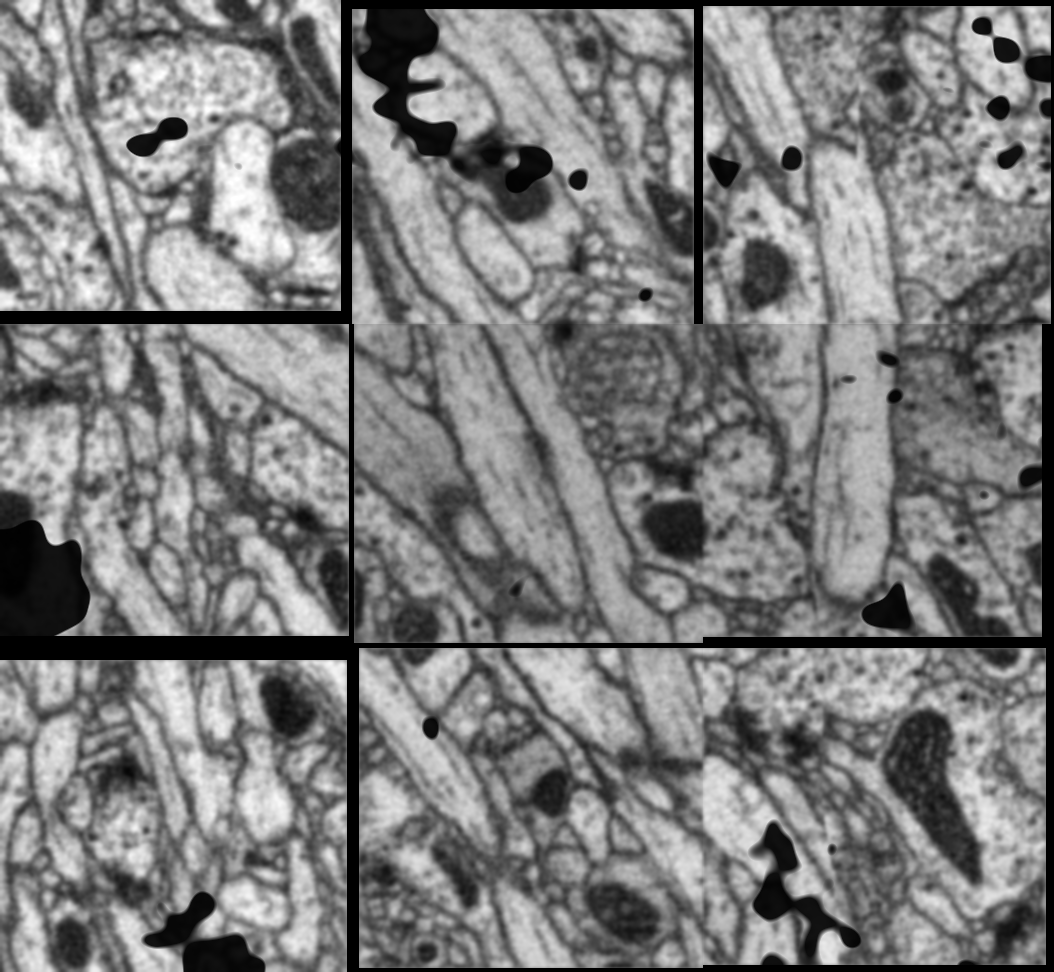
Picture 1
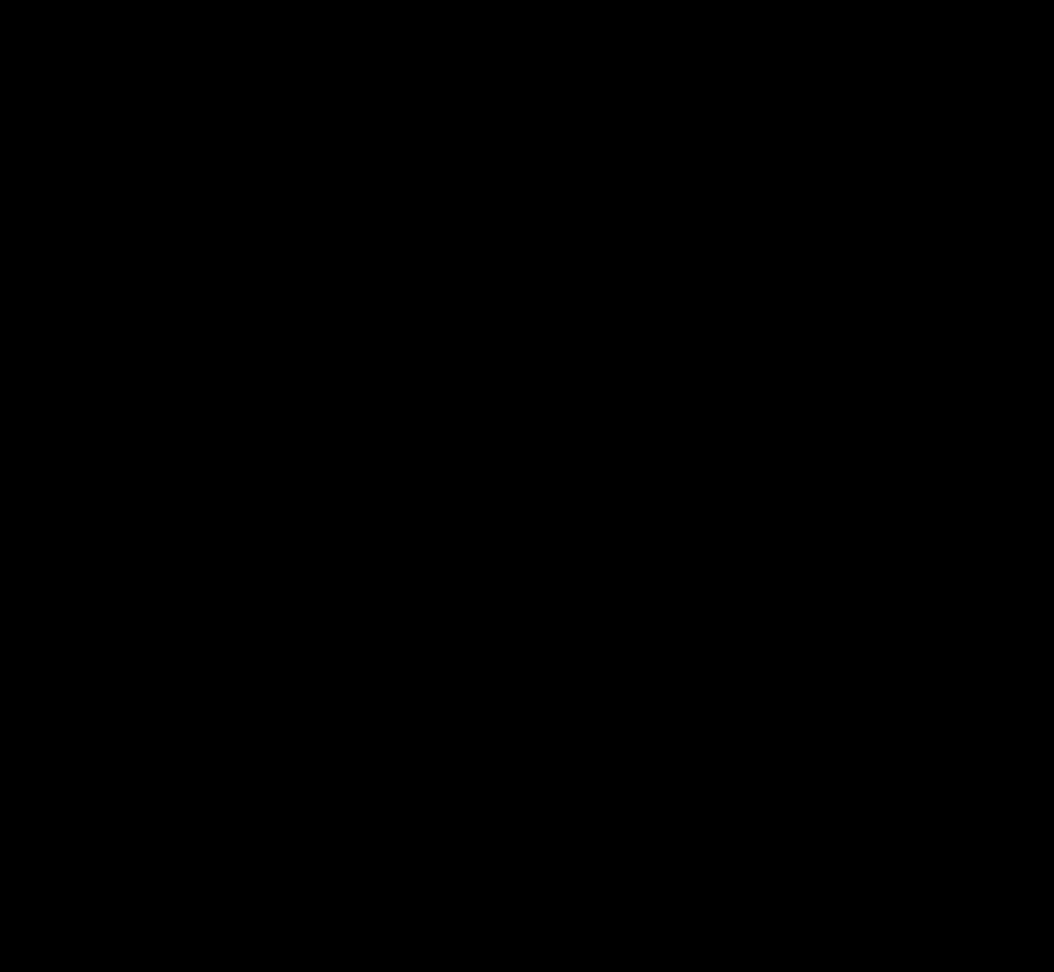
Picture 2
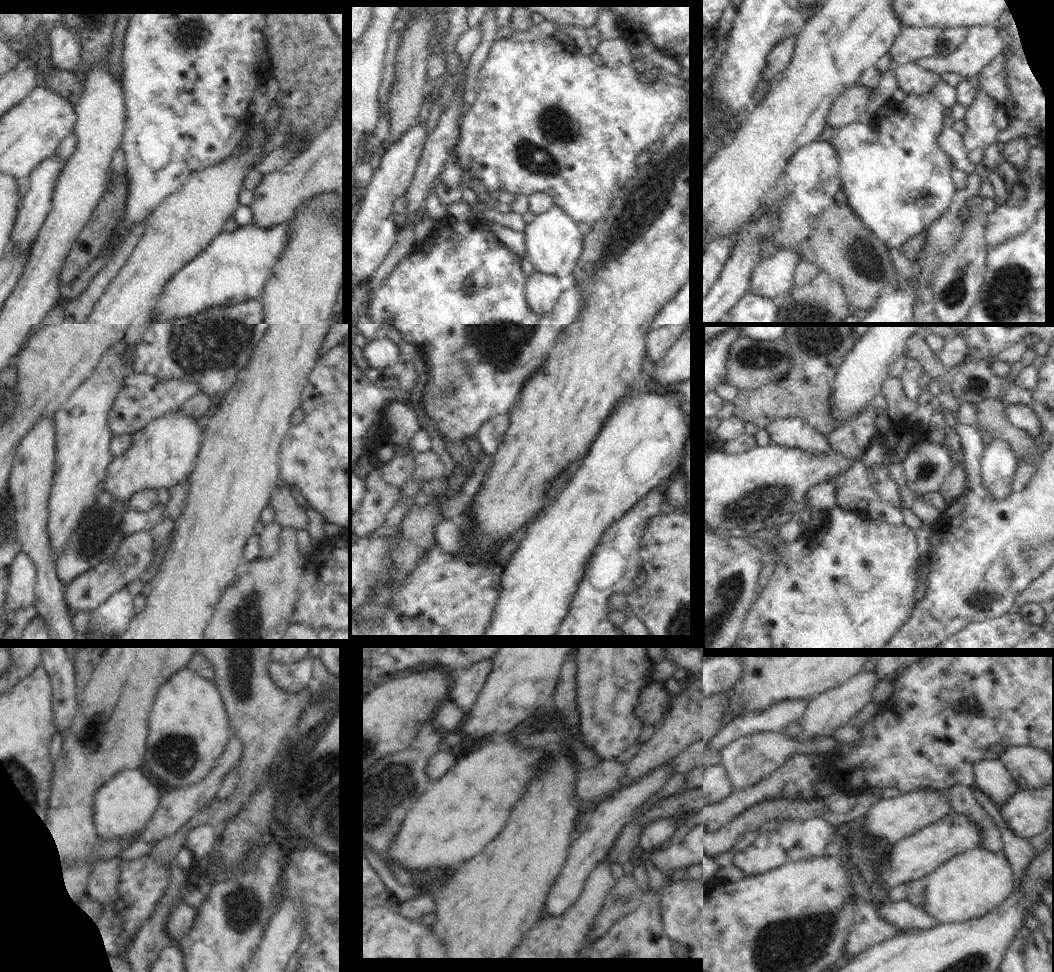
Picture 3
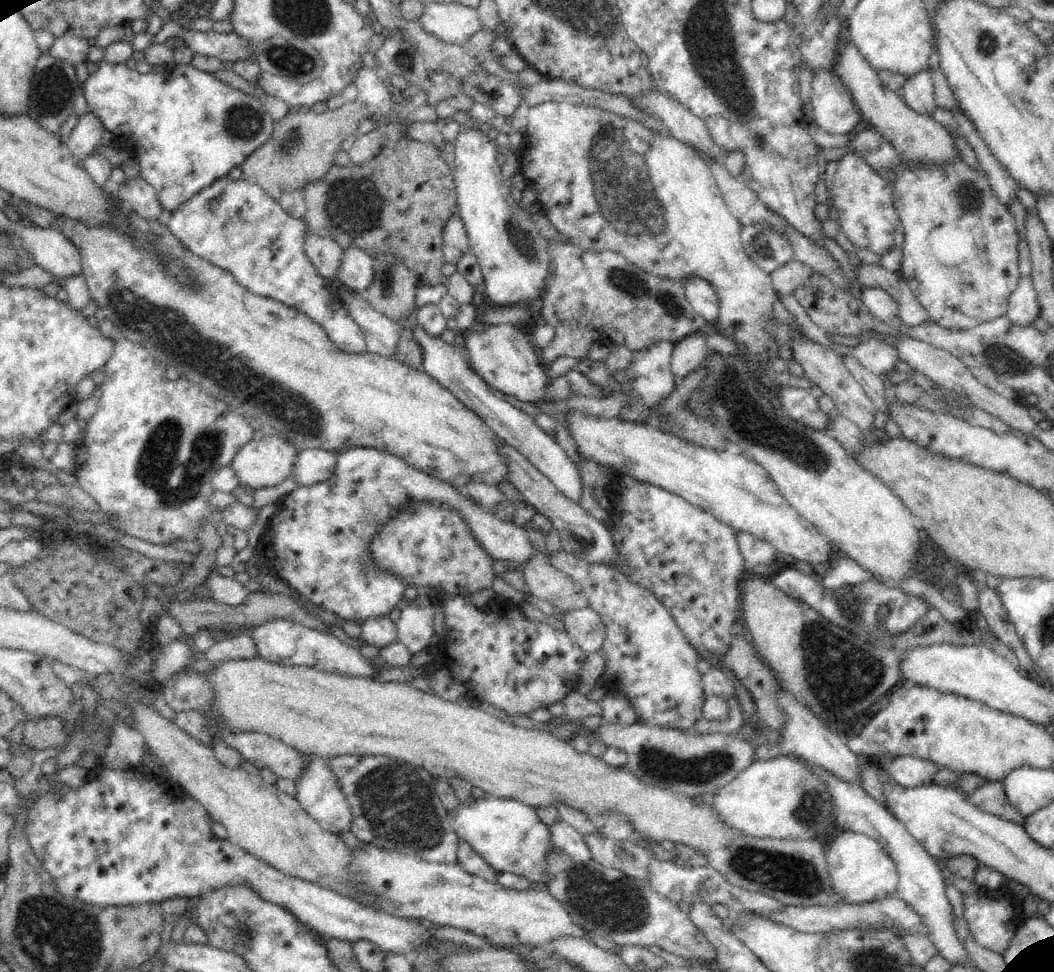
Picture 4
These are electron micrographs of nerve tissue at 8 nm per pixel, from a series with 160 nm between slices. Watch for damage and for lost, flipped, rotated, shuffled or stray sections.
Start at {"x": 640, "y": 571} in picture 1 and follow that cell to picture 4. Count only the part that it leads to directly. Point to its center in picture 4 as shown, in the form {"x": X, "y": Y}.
{"x": 312, "y": 465}

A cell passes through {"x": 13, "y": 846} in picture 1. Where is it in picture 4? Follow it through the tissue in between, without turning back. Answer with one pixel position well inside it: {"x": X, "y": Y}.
{"x": 768, "y": 4}

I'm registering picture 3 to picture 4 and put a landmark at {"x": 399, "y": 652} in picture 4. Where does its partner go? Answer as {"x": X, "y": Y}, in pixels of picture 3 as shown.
{"x": 357, "y": 334}

